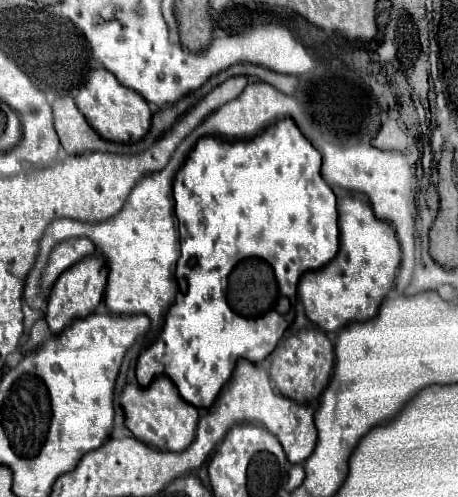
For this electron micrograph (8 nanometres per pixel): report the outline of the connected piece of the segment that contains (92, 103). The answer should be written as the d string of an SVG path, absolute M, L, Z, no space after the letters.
M93 68L87 76L87 82L75 94L77 108L89 120L89 124L105 138L113 142L137 142L141 140L151 124L151 110L147 100L135 90L123 86L109 70Z

